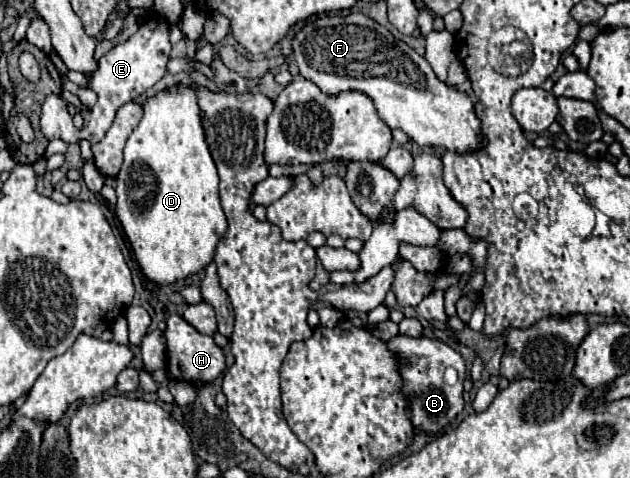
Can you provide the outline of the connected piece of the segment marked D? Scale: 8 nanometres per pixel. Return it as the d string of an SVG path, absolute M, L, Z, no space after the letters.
M170 85L162 91L148 95L142 103L142 119L132 131L124 147L124 163L118 173L118 203L116 215L122 229L134 249L134 255L142 267L142 273L154 283L174 283L206 267L218 241L226 233L226 217L220 207L218 197L218 171L210 155L204 127L202 111L198 107L196 91L188 85Z

